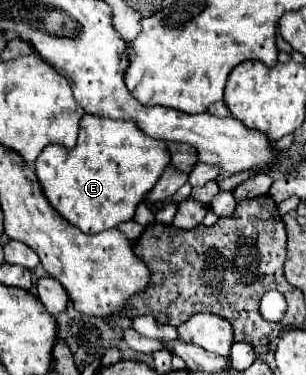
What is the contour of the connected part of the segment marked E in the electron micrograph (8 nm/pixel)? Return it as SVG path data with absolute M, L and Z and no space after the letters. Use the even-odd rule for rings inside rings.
M84 115L74 149L44 147L34 161L34 171L46 199L68 223L84 233L100 233L134 217L136 205L156 185L168 163L170 155L164 143L150 139L132 121Z

